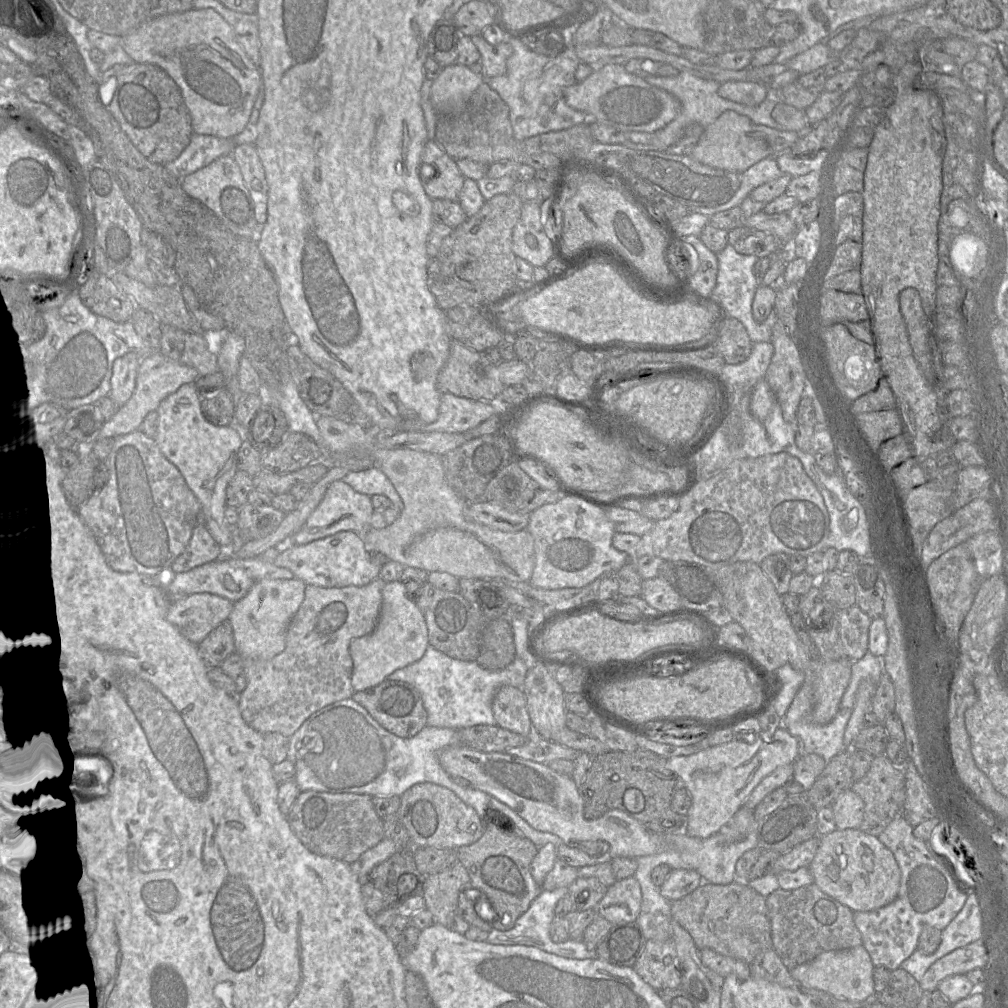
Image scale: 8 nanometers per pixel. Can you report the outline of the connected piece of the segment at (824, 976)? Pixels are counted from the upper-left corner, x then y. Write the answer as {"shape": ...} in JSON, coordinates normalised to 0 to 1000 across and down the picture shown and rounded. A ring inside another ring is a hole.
{"shape":[[[856,938],[813,946],[784,962],[785,968],[798,978],[822,985],[833,992],[855,994],[868,986],[867,957]]]}

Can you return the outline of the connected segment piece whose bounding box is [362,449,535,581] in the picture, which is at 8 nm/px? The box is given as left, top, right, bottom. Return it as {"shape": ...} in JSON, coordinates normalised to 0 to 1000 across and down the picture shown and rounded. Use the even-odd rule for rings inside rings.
{"shape":[[[377,445],[371,448],[371,458],[371,463],[376,464],[390,480],[400,498],[400,505],[385,523],[365,525],[359,530],[365,548],[372,546],[402,563],[420,564],[426,568],[442,567],[454,574],[526,575],[531,561],[530,536],[527,529],[523,525],[500,528],[463,515],[464,498],[443,478],[438,451],[408,445]]]}

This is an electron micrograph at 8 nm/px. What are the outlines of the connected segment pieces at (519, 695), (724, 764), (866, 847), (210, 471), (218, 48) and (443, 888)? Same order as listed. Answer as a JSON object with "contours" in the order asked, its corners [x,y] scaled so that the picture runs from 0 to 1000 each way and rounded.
{"contours":[[[[496,682],[490,690],[488,704],[494,720],[523,732],[530,729],[518,683]]],[[[775,720],[769,726],[756,724],[746,737],[727,733],[690,748],[663,753],[661,761],[677,773],[687,792],[678,825],[691,831],[712,826],[760,770],[772,761],[787,758],[794,749],[794,736]]],[[[852,821],[829,822],[813,830],[813,839],[803,862],[815,885],[846,905],[861,905],[883,897],[893,881],[894,865],[886,846],[871,830]]],[[[183,381],[163,395],[156,407],[157,424],[152,435],[160,449],[180,469],[199,501],[200,519],[221,545],[231,540],[231,526],[222,513],[224,485],[236,467],[235,448],[241,438],[238,427],[232,423],[213,423],[201,413],[198,393],[191,381]]],[[[189,9],[157,16],[121,37],[121,47],[134,63],[160,66],[179,86],[189,115],[191,132],[231,137],[245,124],[260,85],[257,65],[245,56],[227,23],[212,9]]],[[[456,855],[423,869],[419,889],[422,901],[429,906],[430,916],[443,917],[445,910],[452,906],[456,884],[465,875],[465,867]]]]}

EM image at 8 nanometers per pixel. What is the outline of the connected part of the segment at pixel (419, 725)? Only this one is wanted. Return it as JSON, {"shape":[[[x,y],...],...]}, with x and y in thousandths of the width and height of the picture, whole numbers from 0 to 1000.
{"shape":[[[383,674],[377,679],[359,686],[351,686],[348,690],[384,725],[399,732],[412,730],[424,719],[424,705],[419,692],[408,679]]]}

